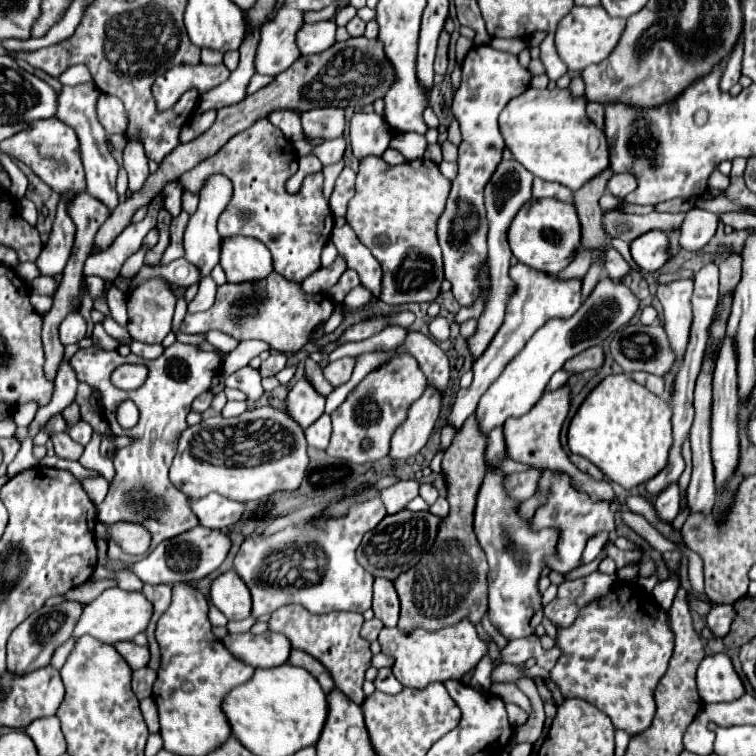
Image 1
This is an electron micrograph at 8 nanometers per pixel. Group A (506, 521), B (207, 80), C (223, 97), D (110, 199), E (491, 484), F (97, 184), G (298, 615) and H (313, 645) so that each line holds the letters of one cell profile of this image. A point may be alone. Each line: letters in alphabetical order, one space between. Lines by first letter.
A E
B
C
D F
G H

